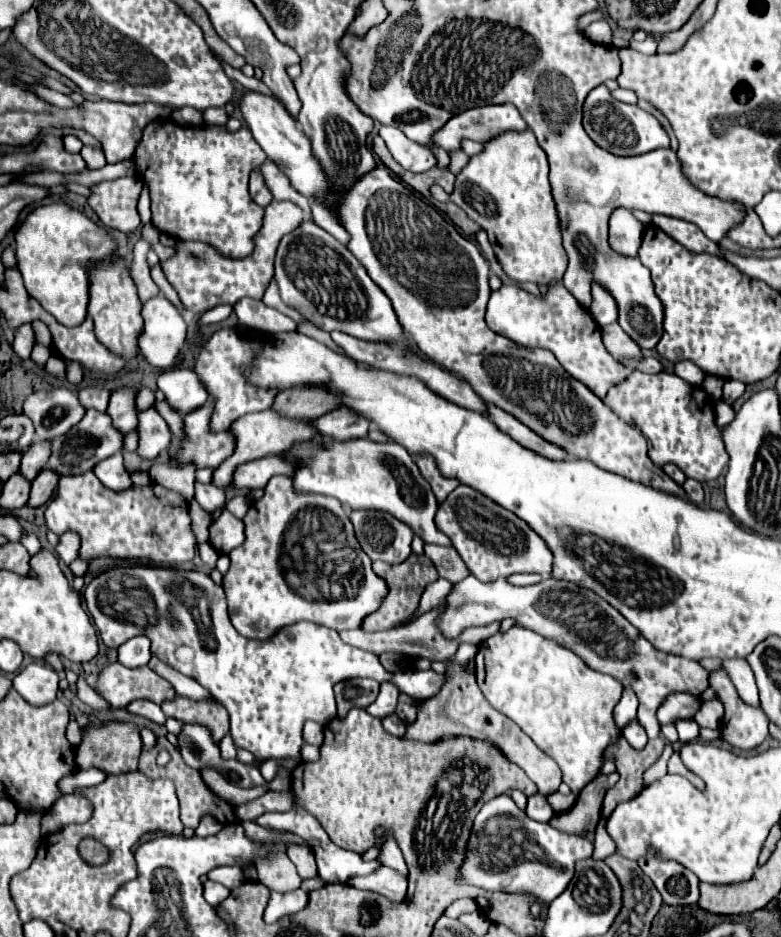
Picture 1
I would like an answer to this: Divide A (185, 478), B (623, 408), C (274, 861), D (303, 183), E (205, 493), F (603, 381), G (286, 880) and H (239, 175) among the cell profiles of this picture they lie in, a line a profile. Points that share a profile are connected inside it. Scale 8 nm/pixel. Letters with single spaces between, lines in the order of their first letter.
A
B
C G
D
E
F
H

